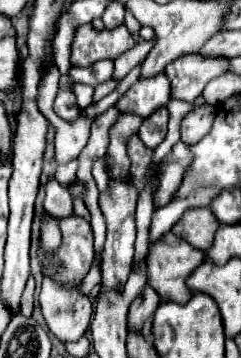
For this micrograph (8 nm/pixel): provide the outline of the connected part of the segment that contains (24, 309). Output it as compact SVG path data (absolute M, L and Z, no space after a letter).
M30 277L23 291L23 298L21 298L21 314L31 314L31 312L33 312L34 303L35 280L33 277Z

